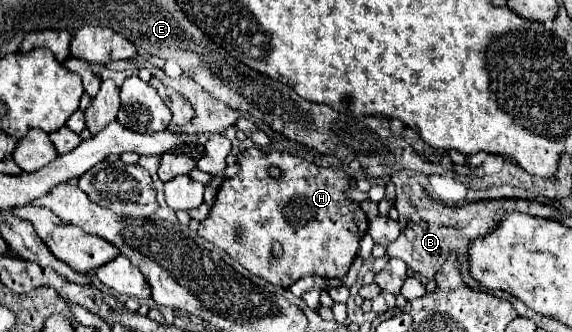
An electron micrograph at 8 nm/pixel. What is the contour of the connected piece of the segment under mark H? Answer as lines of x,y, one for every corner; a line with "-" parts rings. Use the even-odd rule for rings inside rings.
257,147
245,149
237,163
241,171
221,183
209,217
199,223
199,235
273,285
291,287
305,275
345,277
367,231
365,213
343,195
351,177
343,169
317,167
301,157
-
271,165
283,169
281,181
273,181
267,175
-
273,241
281,243
281,257
271,255

